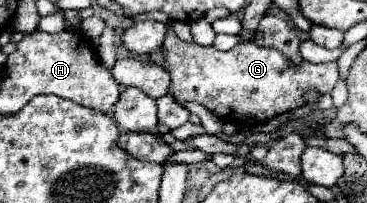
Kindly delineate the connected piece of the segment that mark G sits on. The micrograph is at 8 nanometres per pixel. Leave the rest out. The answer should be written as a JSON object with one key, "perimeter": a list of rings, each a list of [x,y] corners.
{"perimeter":[[[170,27],[162,47],[164,47],[164,59],[166,59],[164,69],[170,73],[170,79],[172,79],[172,83],[168,87],[168,95],[176,97],[176,103],[182,103],[182,107],[186,107],[186,103],[200,103],[208,111],[218,115],[220,119],[236,119],[236,121],[230,121],[230,123],[238,123],[238,125],[248,125],[250,121],[254,125],[254,123],[274,119],[274,117],[290,111],[290,109],[296,109],[296,107],[304,105],[302,95],[310,87],[318,89],[320,93],[330,93],[334,89],[334,85],[338,83],[338,67],[336,67],[336,63],[314,64],[302,61],[300,67],[292,67],[282,57],[280,51],[258,47],[252,41],[242,41],[236,47],[232,47],[230,51],[222,53],[222,51],[216,51],[214,47],[186,43],[186,41],[178,39],[176,33],[172,31],[172,27]]]}

